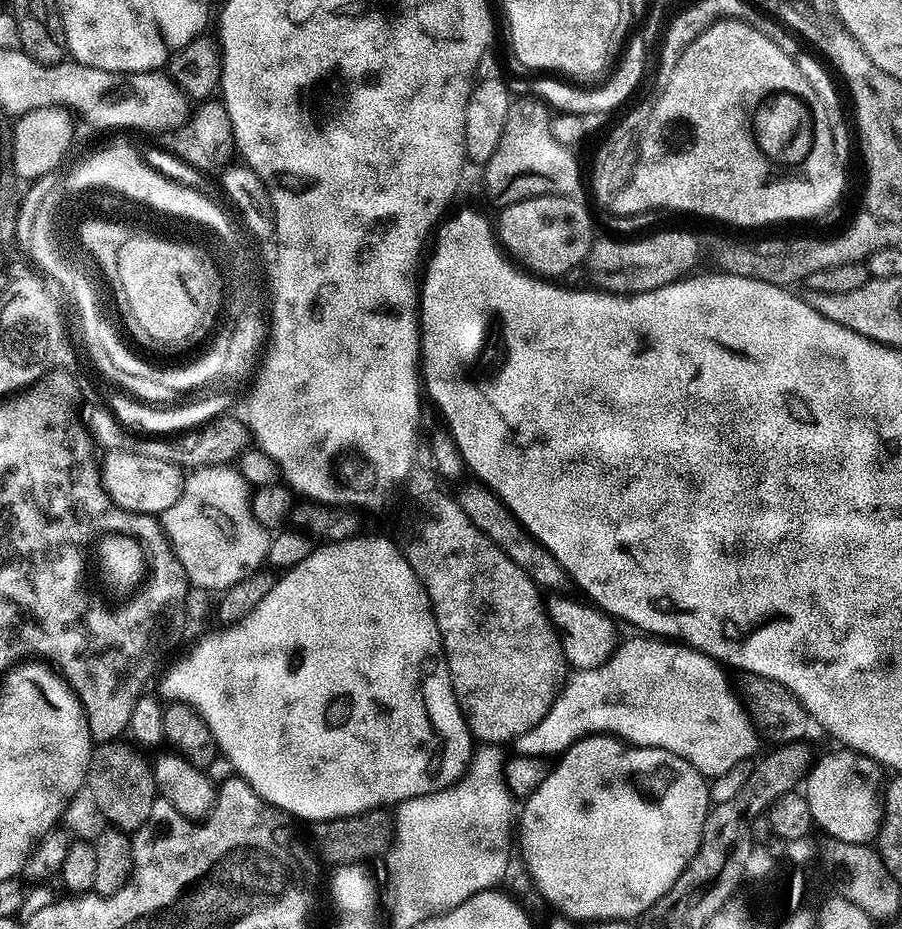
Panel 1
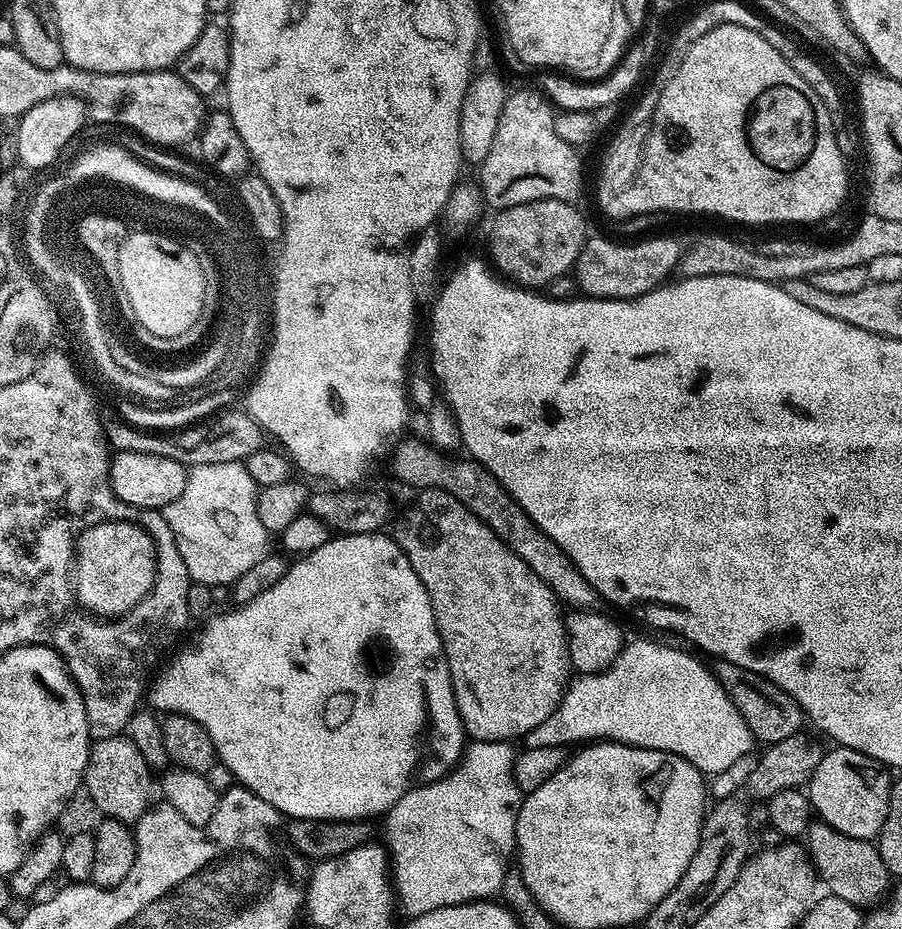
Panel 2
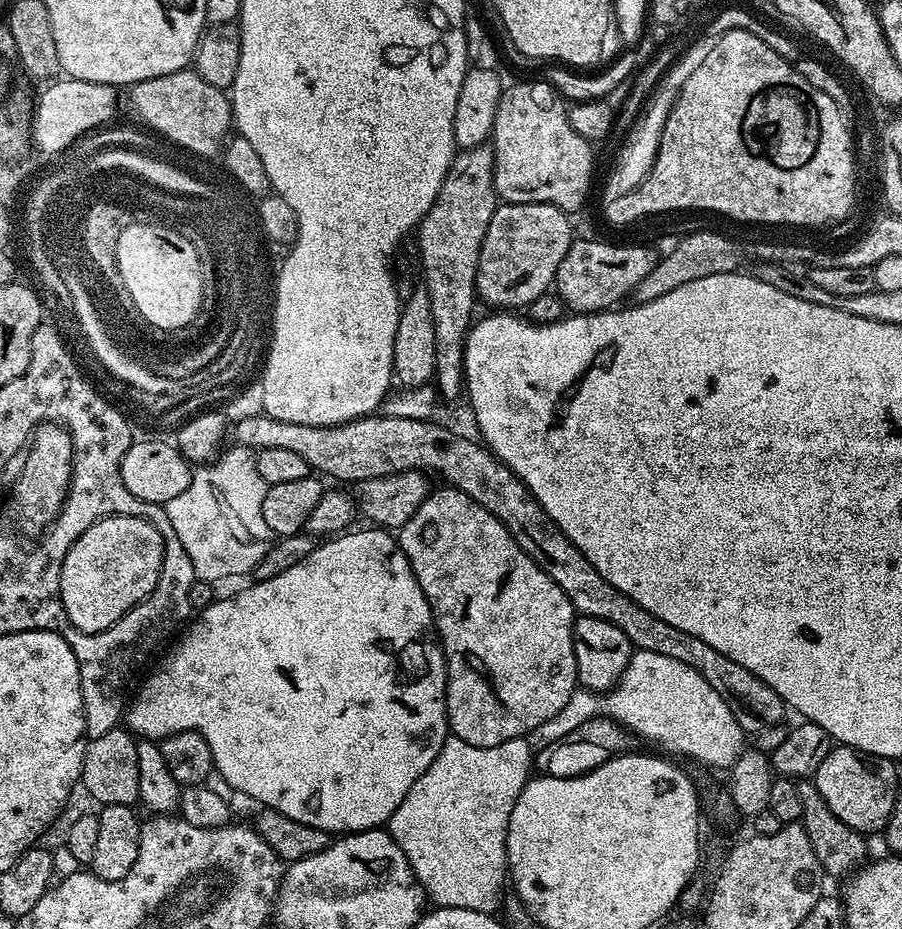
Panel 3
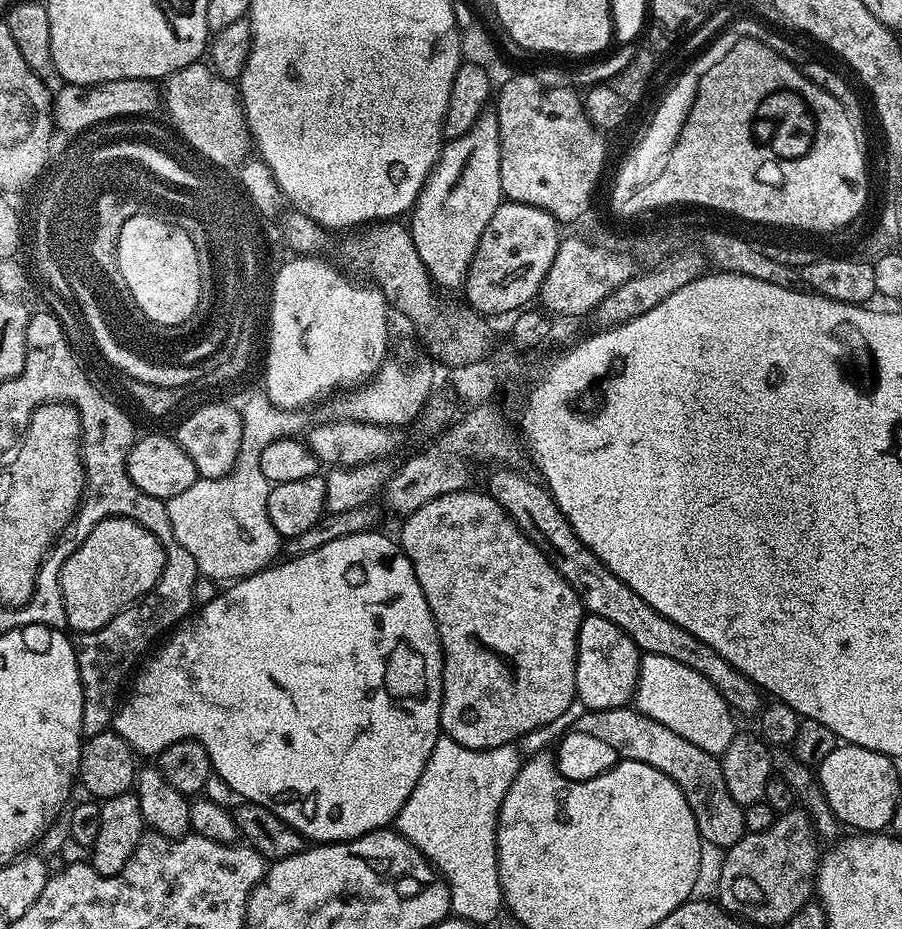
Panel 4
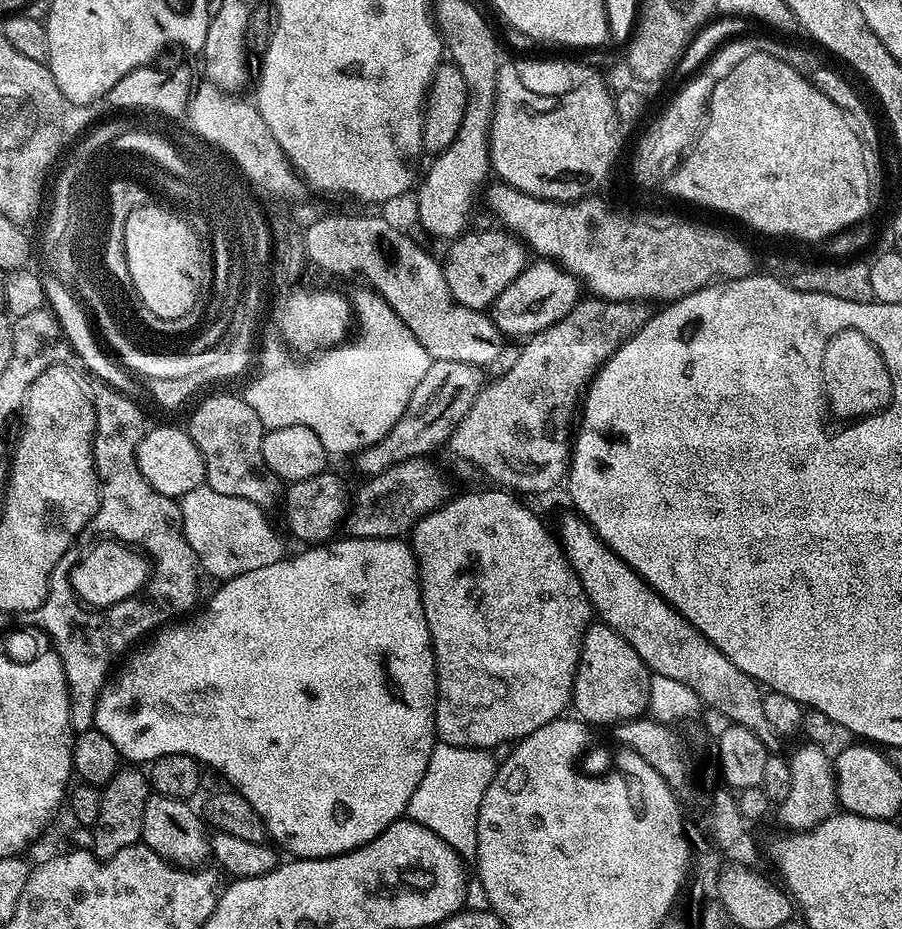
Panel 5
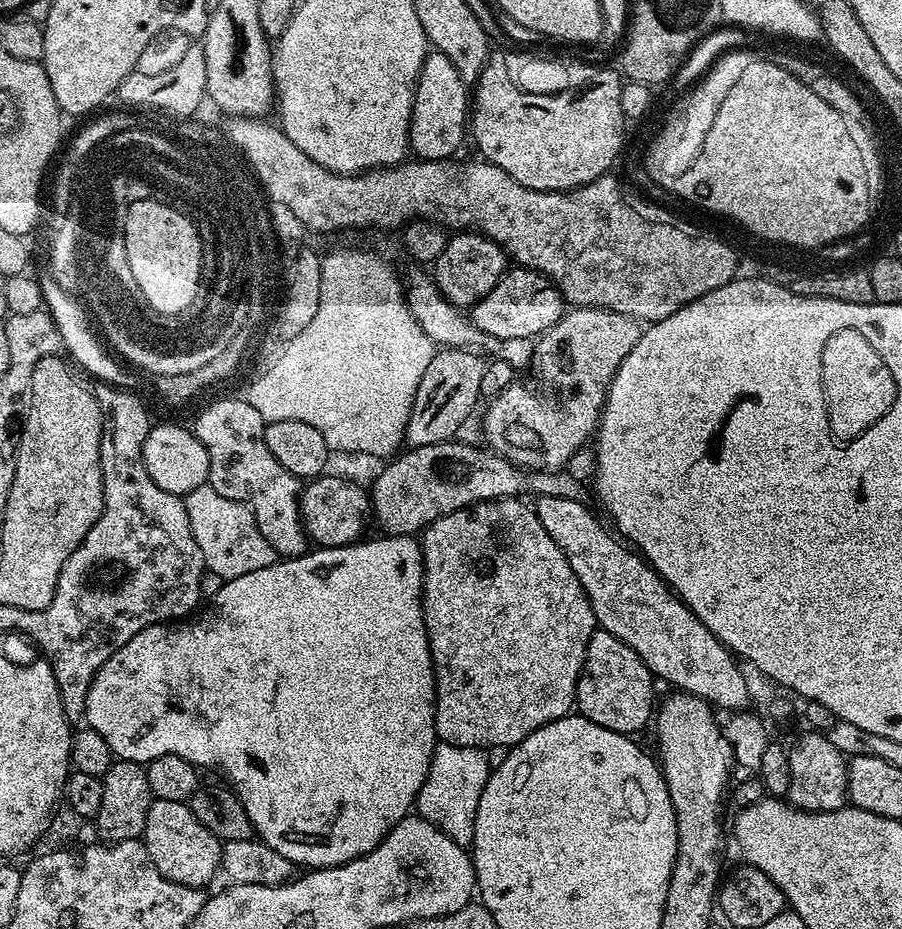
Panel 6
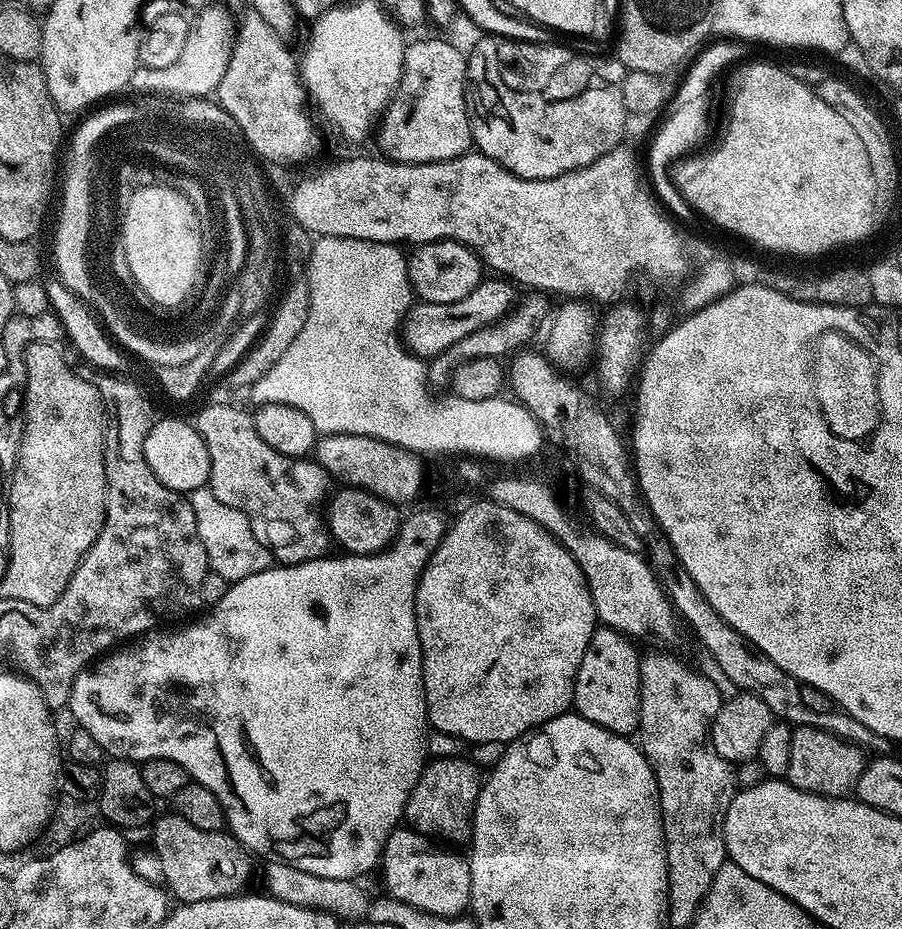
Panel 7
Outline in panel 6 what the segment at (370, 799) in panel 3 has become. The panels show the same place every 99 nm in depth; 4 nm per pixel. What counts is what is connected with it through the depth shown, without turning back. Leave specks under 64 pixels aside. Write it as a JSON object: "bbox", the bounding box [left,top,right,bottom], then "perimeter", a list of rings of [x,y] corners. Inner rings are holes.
{"bbox":[84,534,438,870],"perimeter":[[[384,534],[380,538],[381,540],[364,538],[355,544],[347,544],[341,548],[317,547],[315,550],[305,552],[303,556],[281,559],[279,562],[266,566],[262,570],[254,570],[250,574],[242,574],[233,580],[226,580],[222,590],[219,590],[217,596],[210,601],[212,609],[209,612],[202,613],[193,624],[184,624],[188,622],[165,622],[163,624],[151,624],[142,630],[138,630],[138,634],[134,634],[134,638],[130,638],[130,642],[126,642],[126,646],[122,646],[117,650],[100,667],[98,674],[94,674],[92,681],[88,683],[86,710],[84,711],[84,720],[87,727],[92,728],[98,734],[102,734],[102,738],[106,738],[106,746],[110,746],[113,757],[121,760],[133,760],[146,766],[151,760],[158,758],[161,752],[165,752],[166,754],[178,754],[178,758],[186,758],[200,770],[217,768],[229,780],[225,781],[242,802],[242,806],[252,823],[253,833],[266,846],[278,850],[278,854],[282,854],[282,858],[290,858],[293,866],[305,864],[303,867],[308,870],[329,868],[330,866],[345,864],[359,856],[370,854],[378,846],[378,842],[382,842],[382,838],[386,838],[388,831],[398,822],[402,822],[405,816],[413,811],[416,796],[426,782],[432,755],[438,743],[436,735],[436,675],[432,669],[432,655],[430,654],[428,635],[424,625],[424,601],[422,599],[424,590],[424,554],[421,545],[411,535],[394,536]]]}

